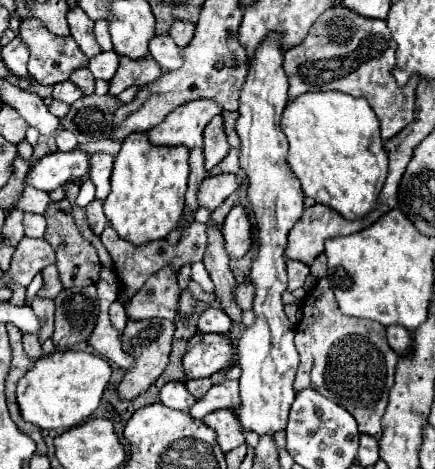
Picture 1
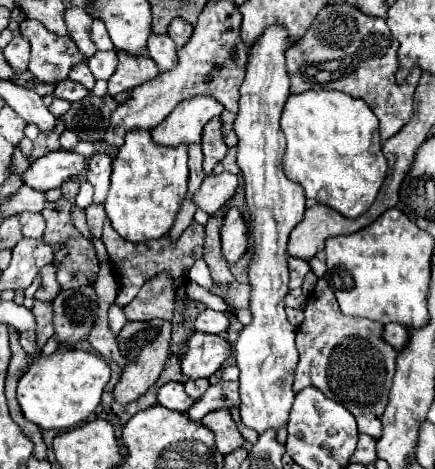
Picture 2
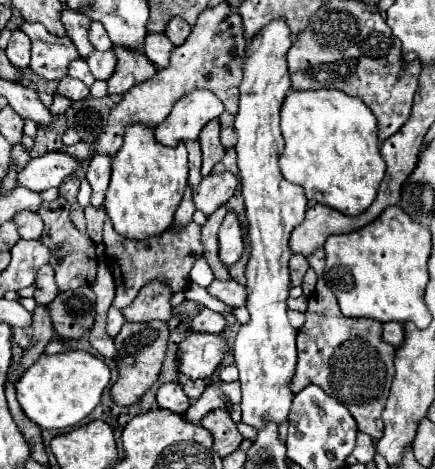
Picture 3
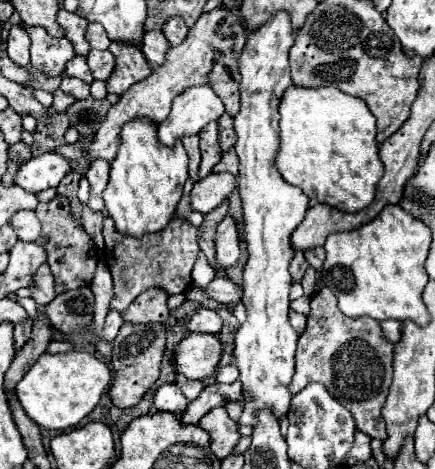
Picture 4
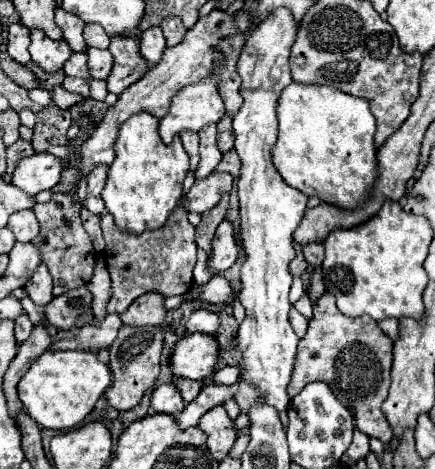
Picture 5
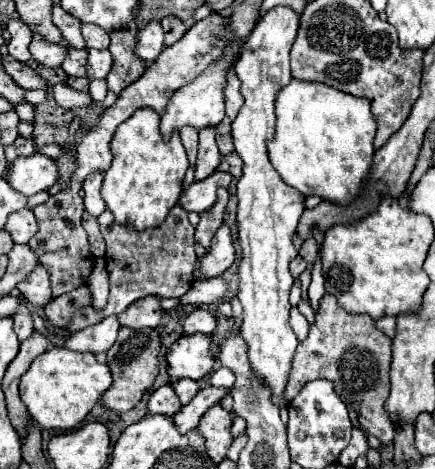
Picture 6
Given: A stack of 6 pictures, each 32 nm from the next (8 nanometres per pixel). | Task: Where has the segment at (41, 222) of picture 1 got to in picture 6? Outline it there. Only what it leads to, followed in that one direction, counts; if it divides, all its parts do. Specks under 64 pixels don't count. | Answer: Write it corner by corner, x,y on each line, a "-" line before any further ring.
24,208
20,212
12,212
12,216
8,216
4,230
8,230
12,234
14,242
28,244
30,238
36,236
36,232
38,232
38,222
36,222
34,212
28,208

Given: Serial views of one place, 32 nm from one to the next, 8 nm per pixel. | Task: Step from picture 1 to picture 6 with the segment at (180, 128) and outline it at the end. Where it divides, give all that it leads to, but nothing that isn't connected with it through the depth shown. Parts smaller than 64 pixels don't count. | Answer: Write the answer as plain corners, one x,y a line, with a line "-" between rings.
226,58
216,60
212,66
208,66
208,70
204,74
198,76
198,80
194,80
192,84
180,88
180,92
176,92
170,100
170,108
166,110
166,114
162,116
160,122
160,134
164,136
164,140
168,142
170,136
174,132
178,132
184,126
190,126
194,130
200,130
204,126
216,126
222,118
224,118
224,74
230,68
230,62
226,62

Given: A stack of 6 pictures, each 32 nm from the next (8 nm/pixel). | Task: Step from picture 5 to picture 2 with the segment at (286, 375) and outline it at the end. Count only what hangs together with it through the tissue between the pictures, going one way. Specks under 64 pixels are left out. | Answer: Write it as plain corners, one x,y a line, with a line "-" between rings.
268,28
264,36
248,50
246,78
240,88
240,110
234,122
238,136
238,166
244,174
246,202
250,208
250,234
254,242
254,258
248,268
252,286
252,324
244,326
234,350
240,368
240,418
242,424
256,430
284,428
294,402
294,368
298,366
298,352
294,346
296,328
288,322
284,312
284,296
288,294
288,234
304,216
304,190
290,180
282,168
286,138
280,130
282,108
288,100
290,80
284,66
284,52
288,50
288,34
284,28

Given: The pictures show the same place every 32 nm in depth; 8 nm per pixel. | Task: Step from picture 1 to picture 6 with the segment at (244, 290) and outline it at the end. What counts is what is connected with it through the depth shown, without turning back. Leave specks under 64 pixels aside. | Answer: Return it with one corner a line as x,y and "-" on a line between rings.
210,278
204,282
192,282
192,288
180,298
180,304
218,304
226,300
228,286
218,278

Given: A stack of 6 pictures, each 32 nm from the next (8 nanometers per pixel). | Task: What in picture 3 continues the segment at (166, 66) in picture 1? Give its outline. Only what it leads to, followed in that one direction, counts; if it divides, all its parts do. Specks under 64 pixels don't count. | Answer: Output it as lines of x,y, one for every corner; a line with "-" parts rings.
148,34
148,40
144,44
144,54
156,64
156,68
168,68
170,54
174,50
174,44
168,40
166,34

